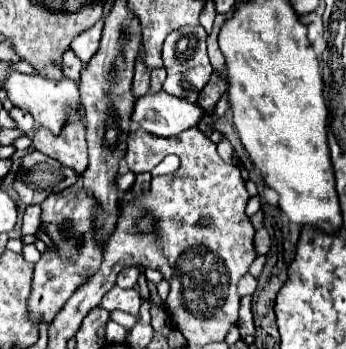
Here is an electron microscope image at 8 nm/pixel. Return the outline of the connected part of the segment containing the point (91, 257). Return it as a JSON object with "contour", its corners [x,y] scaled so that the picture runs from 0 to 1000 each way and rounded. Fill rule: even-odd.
{"contour":[[[182,542],[171,553],[147,553],[124,582],[118,582],[118,639],[130,650],[130,668],[153,691],[153,708],[136,708],[113,754],[101,759],[101,794],[95,794],[95,834],[84,851],[84,885],[90,885],[90,914],[107,920],[136,920],[182,885],[194,857],[286,771],[298,748],[298,719],[303,708],[275,691],[275,564],[251,553],[246,542]],[[182,656],[199,656],[211,679],[188,679]]]}

